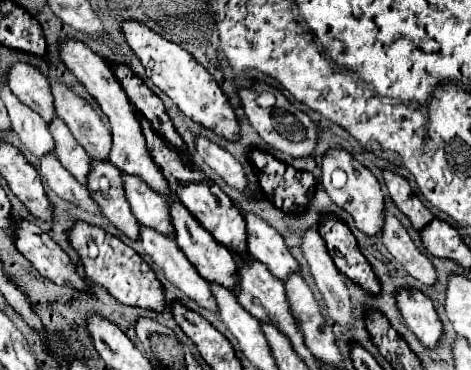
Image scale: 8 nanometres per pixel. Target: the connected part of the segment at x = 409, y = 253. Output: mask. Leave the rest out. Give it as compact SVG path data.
M386 210L384 230L382 230L382 242L410 276L420 280L424 286L432 286L436 282L436 270L432 262L416 248L406 228L388 210Z

